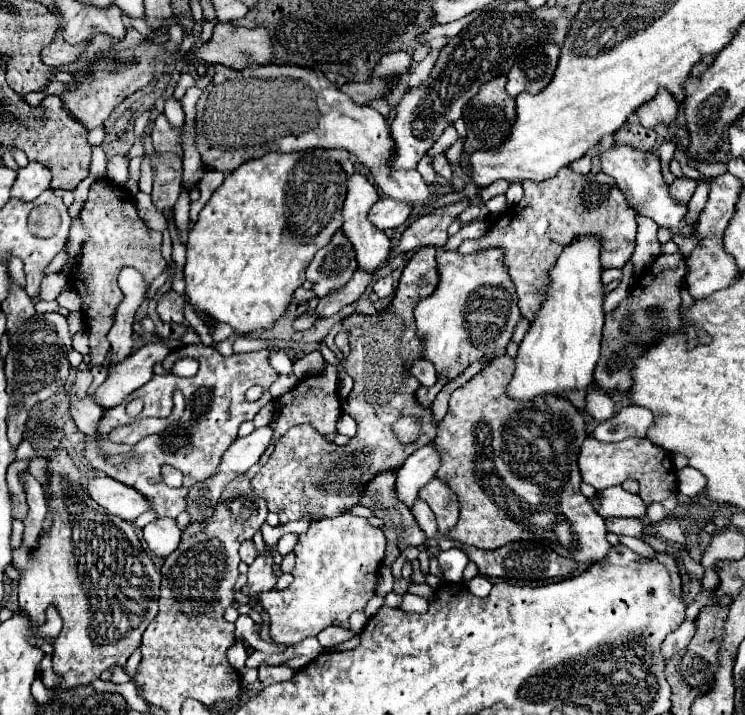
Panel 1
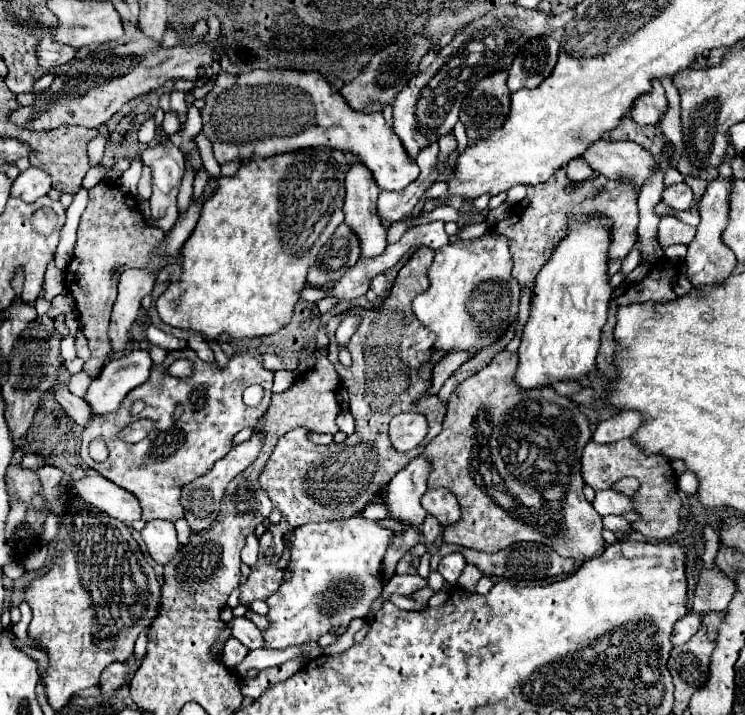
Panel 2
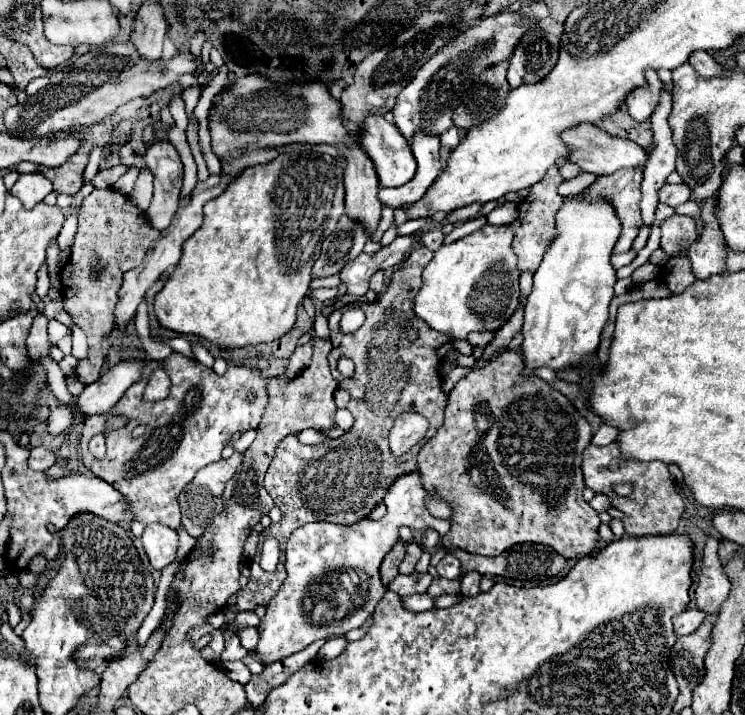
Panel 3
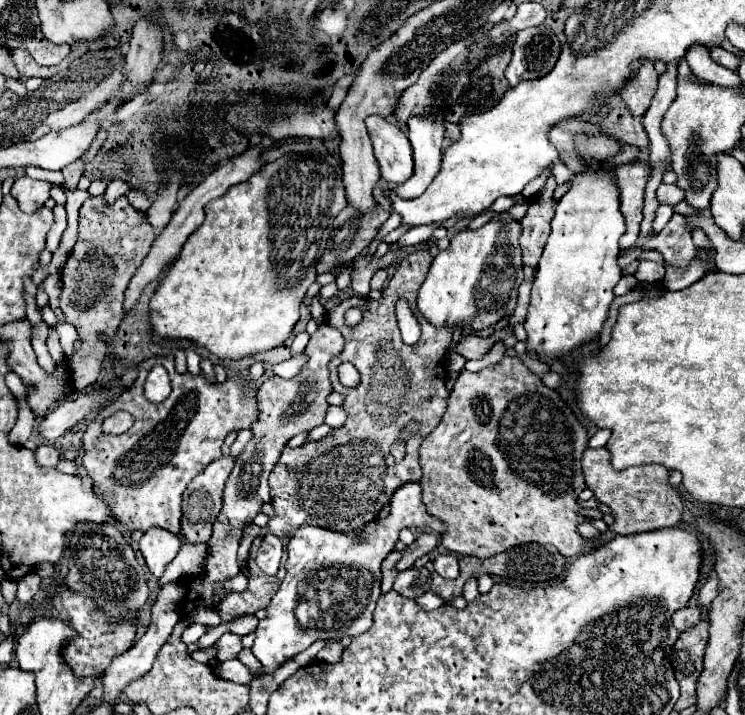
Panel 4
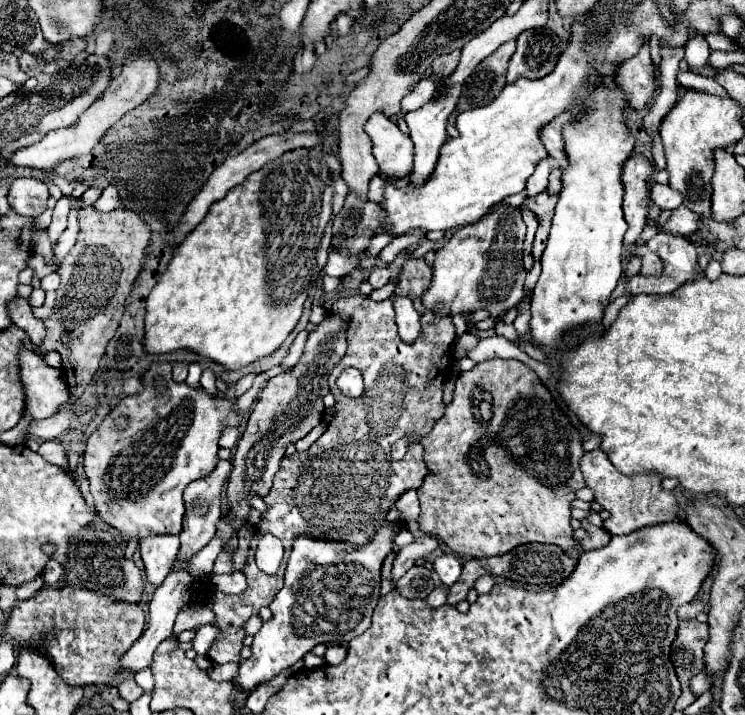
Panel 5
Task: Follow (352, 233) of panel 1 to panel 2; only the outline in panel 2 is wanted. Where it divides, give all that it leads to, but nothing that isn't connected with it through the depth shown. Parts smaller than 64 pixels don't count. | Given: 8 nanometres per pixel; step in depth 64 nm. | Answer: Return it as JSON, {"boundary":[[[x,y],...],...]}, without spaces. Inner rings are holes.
{"boundary":[[[354,162],[346,174],[346,198],[344,198],[344,222],[352,228],[352,232],[358,236],[360,240],[360,256],[362,258],[376,258],[380,256],[388,242],[386,242],[386,228],[380,224],[380,220],[376,218],[376,200],[380,194],[380,188],[376,186],[372,172],[360,164]]]}

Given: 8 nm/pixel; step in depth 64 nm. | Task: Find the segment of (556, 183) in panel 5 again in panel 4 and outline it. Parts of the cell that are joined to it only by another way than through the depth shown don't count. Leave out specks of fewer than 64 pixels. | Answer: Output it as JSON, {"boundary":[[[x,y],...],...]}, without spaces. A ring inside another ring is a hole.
{"boundary":[[[556,160],[556,162],[552,164],[552,172],[554,172],[554,176],[556,176],[556,182],[558,182],[558,184],[568,182],[568,180],[574,176],[574,172],[572,172],[566,164],[562,164],[560,160]]]}

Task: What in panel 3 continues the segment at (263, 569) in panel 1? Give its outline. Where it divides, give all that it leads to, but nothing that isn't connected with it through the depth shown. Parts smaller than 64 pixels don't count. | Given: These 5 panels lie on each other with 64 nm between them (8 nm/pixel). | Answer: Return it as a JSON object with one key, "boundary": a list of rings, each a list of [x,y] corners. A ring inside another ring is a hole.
{"boundary":[[[254,560],[250,564],[250,580],[244,588],[238,590],[238,600],[232,610],[254,610],[256,604],[268,604],[270,598],[278,592],[278,588],[284,582],[284,576],[280,572],[266,572],[260,568],[260,562]]]}

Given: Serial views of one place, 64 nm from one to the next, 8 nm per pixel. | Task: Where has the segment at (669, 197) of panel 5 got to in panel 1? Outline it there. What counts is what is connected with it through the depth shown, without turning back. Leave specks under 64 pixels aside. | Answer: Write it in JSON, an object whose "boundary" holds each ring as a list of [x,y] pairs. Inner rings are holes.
{"boundary":[[[676,178],[672,184],[670,184],[670,194],[680,200],[680,202],[688,202],[696,190],[696,180],[692,178]]]}

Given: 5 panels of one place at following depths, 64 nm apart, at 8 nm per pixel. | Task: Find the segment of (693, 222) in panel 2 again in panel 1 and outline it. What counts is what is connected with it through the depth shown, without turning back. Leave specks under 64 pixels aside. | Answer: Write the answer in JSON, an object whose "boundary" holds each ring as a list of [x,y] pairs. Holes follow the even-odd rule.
{"boundary":[[[700,180],[689,204],[686,218],[690,222],[697,222],[701,211],[704,209],[710,192],[710,180]]]}

